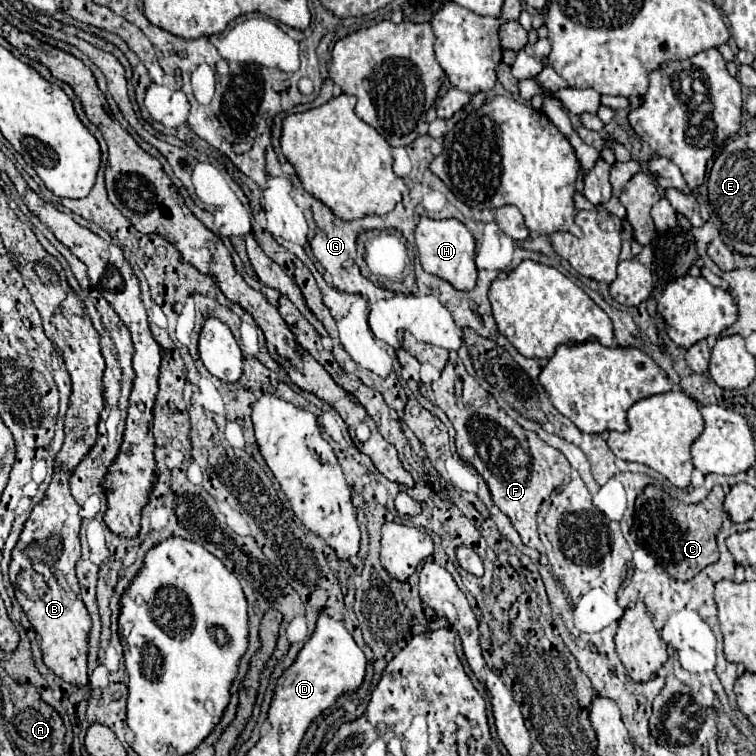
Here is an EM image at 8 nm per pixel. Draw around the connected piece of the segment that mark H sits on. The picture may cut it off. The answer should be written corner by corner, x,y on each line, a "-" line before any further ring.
426,216
420,218
416,230
416,246
418,246
418,256
422,262
422,268
428,274
434,274
446,282
450,282
456,290
472,290
476,286
478,270
474,264
474,248
476,240
470,234
470,230
460,222
460,220
430,220

